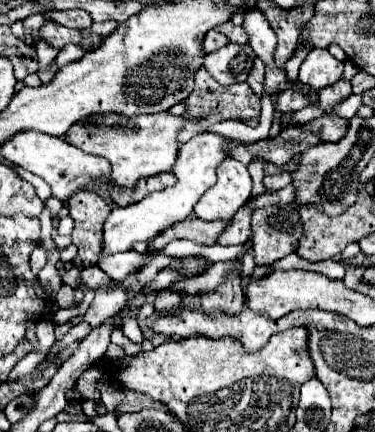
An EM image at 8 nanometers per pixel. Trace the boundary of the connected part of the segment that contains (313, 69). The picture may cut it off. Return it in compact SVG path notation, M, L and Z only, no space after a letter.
M313 48L301 64L299 82L321 90L325 86L335 84L343 74L343 62L329 54L327 48Z

